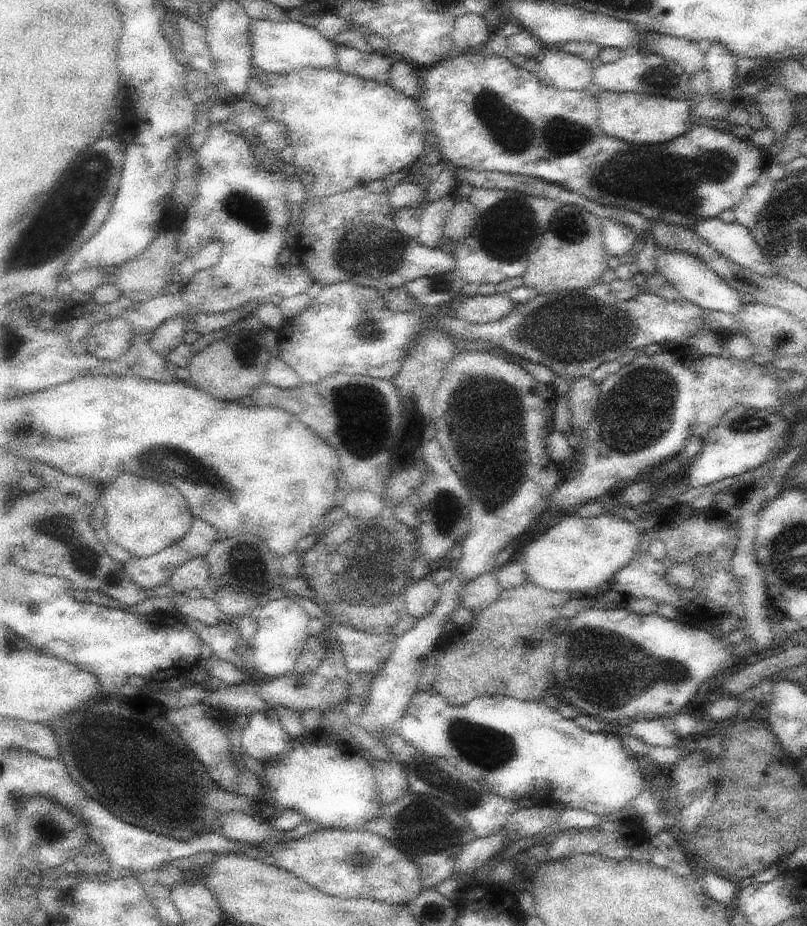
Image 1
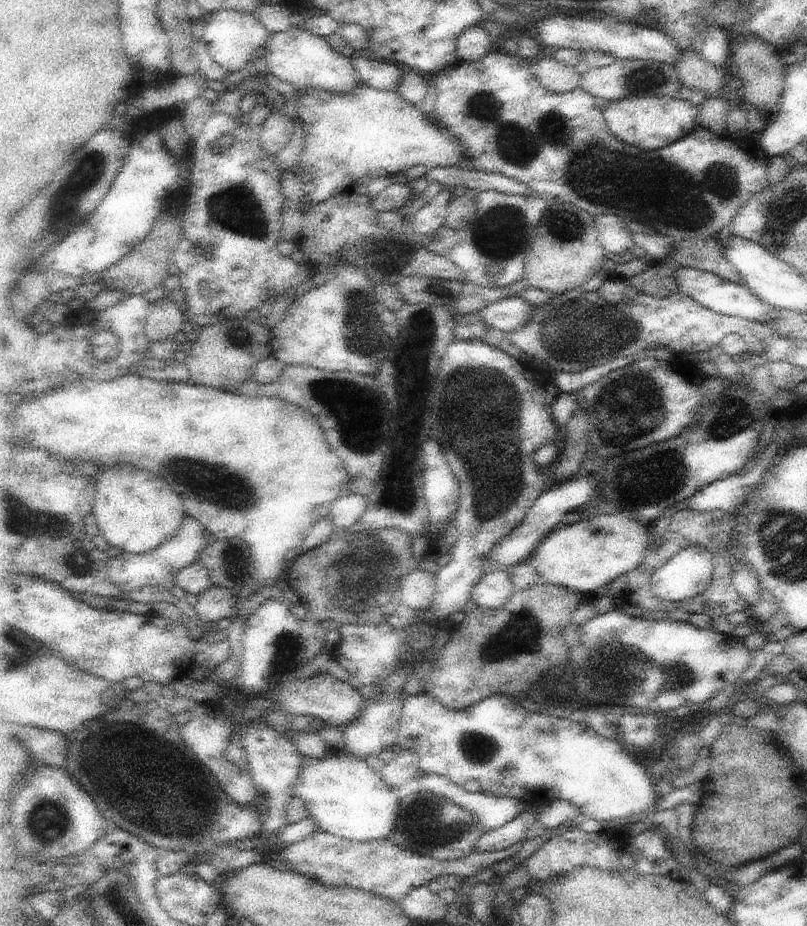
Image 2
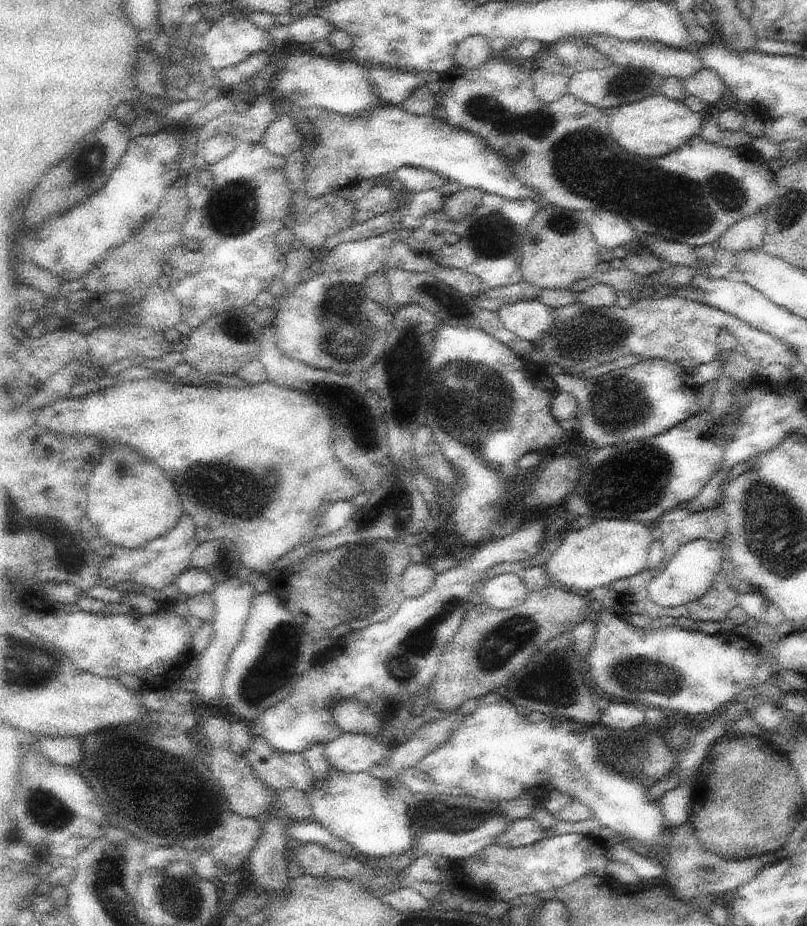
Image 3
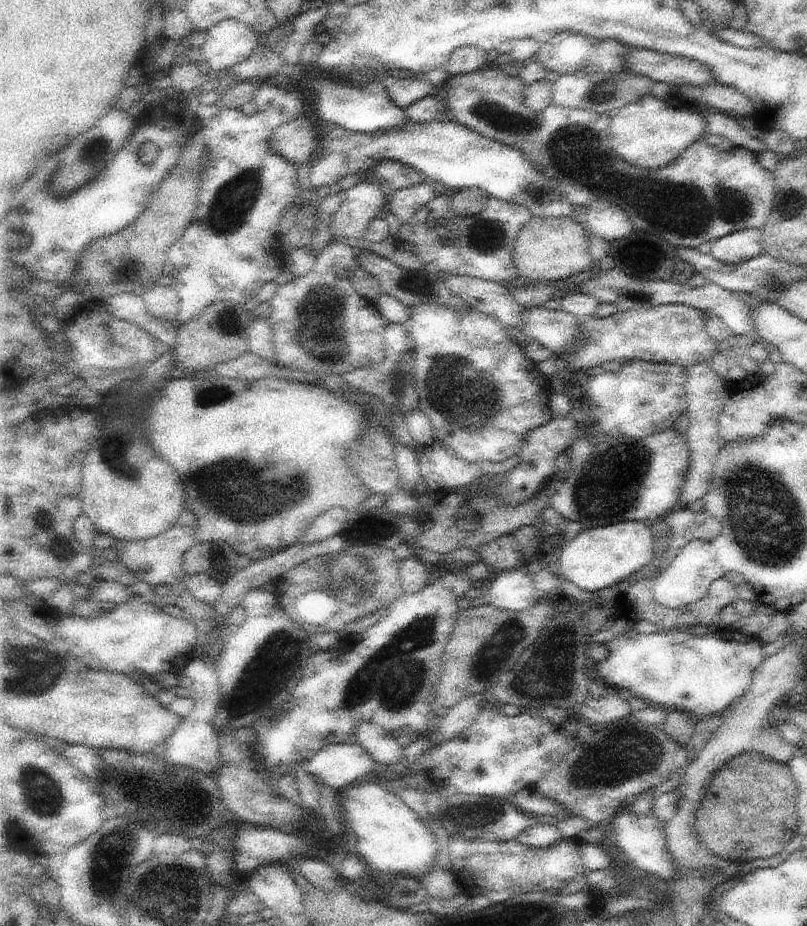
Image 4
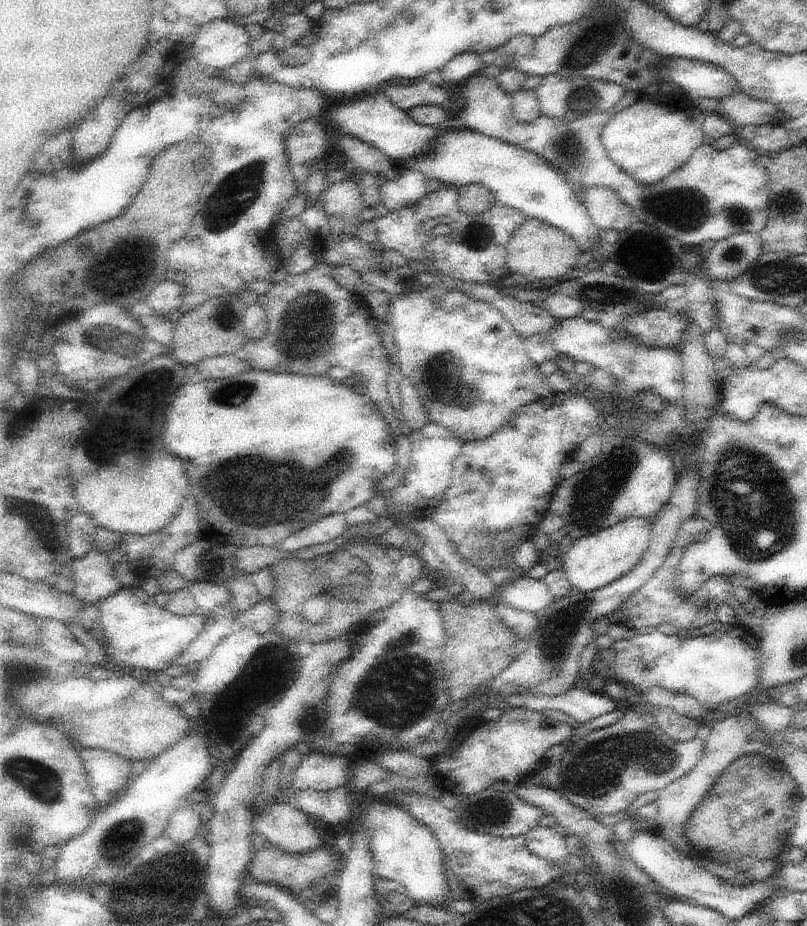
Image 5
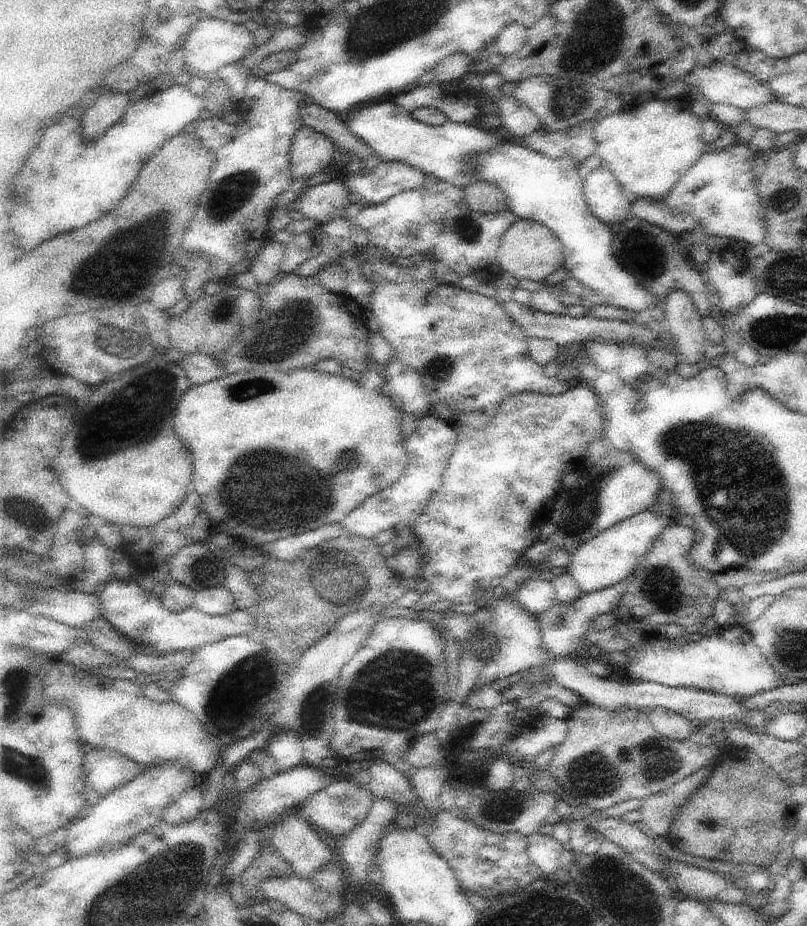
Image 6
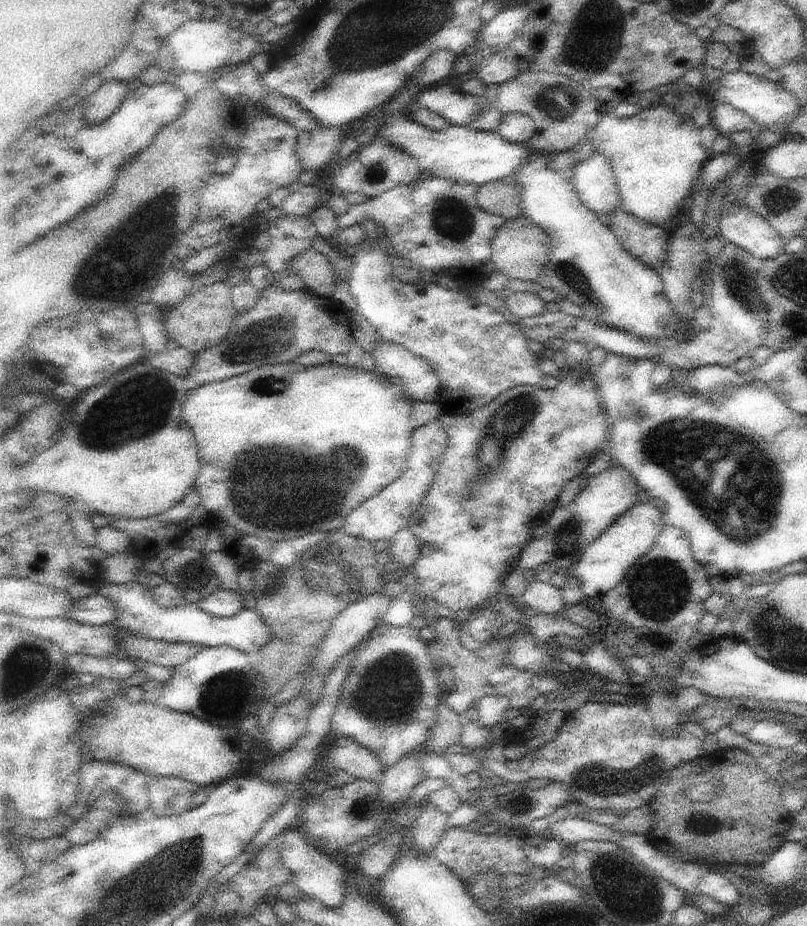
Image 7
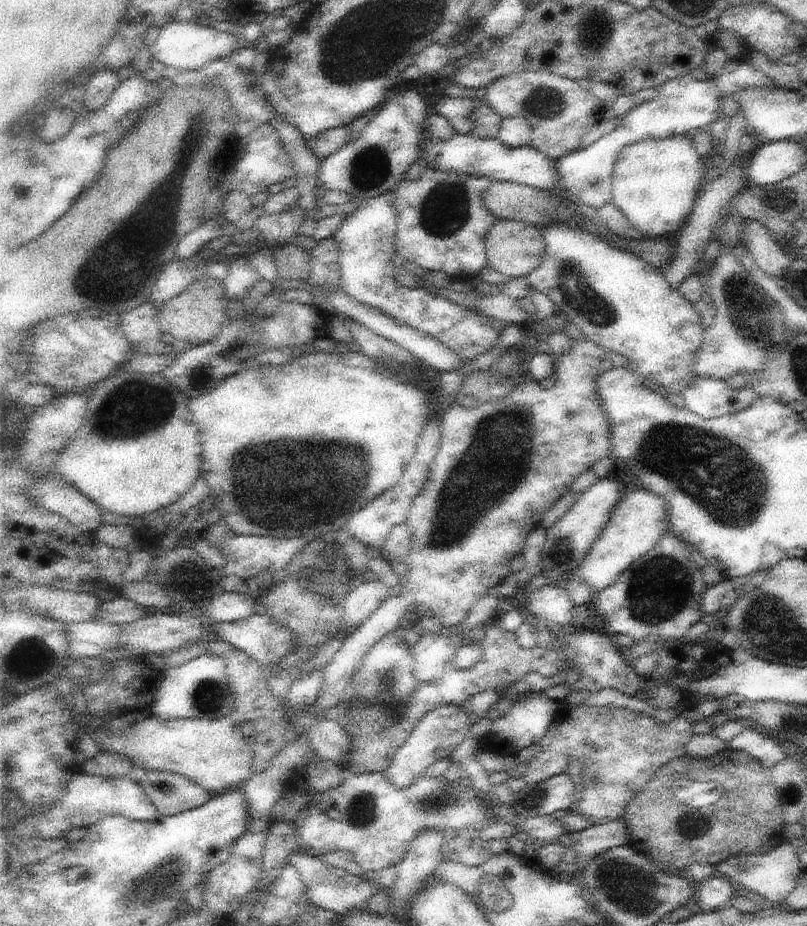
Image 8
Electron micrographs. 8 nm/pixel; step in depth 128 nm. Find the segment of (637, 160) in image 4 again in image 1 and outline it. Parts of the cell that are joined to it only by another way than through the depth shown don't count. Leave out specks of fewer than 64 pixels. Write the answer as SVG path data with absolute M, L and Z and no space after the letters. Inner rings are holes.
M600 90L596 96L599 106L598 122L611 137L635 145L659 145L686 134L695 124L691 100L666 98L648 93Z

